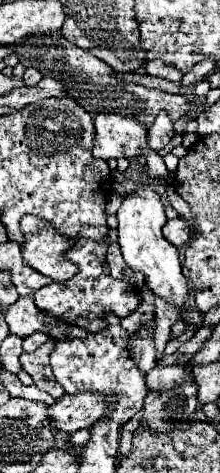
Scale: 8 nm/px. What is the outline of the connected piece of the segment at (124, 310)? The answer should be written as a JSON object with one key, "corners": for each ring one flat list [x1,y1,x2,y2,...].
{"corners":[[107,239,103,243,97,241,77,241,69,253,67,259,71,259,75,265,79,265,79,271,73,279,69,279,67,283,51,283,43,289,39,289,33,299,35,305,53,315,59,317,67,323,75,321,77,317,85,317,85,319,99,319,103,317,103,313,107,313,107,309,111,309,117,317,127,317,129,313,133,313,139,305,139,295,137,289,133,289,133,285,127,285,123,281,115,281,113,277,105,275,101,269,101,261,105,259,105,251,107,251]]}

